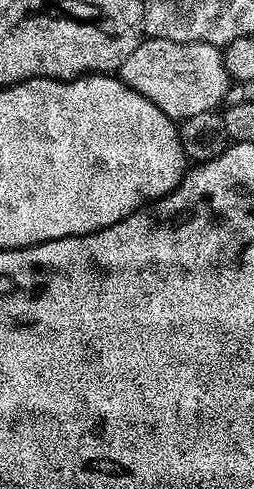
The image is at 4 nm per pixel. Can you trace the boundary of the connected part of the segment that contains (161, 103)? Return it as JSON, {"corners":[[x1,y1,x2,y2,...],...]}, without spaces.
{"corners":[[144,38,139,41,137,50,125,58,125,62,117,69,117,75,133,90,137,90,137,94,145,94,145,98,149,98,157,110,176,122,193,118,193,114,216,111,224,103,229,87,222,51,213,44]]}

